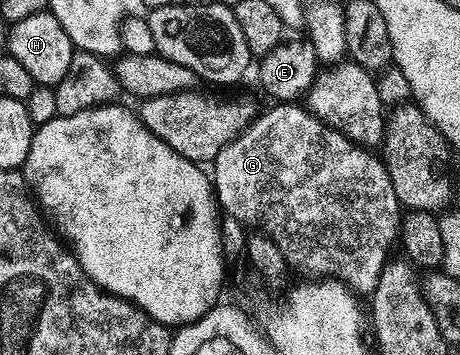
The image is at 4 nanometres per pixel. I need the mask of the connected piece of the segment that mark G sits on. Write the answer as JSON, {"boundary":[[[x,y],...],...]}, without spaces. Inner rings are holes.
{"boundary":[[[280,101],[269,111],[261,110],[252,124],[230,145],[226,145],[216,154],[210,164],[210,178],[212,190],[216,193],[216,202],[224,215],[236,217],[241,224],[253,232],[270,237],[278,249],[282,249],[282,257],[286,257],[289,268],[293,272],[301,271],[304,277],[315,277],[320,281],[335,281],[343,284],[349,291],[360,297],[371,296],[372,290],[378,285],[378,277],[388,262],[392,246],[396,247],[400,238],[400,221],[402,208],[398,197],[394,193],[394,185],[390,185],[390,173],[384,168],[384,160],[379,154],[373,153],[369,148],[347,139],[341,131],[336,131],[320,119],[315,119],[311,111],[292,101]]]}

